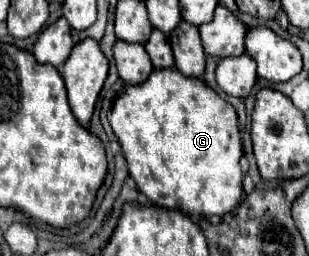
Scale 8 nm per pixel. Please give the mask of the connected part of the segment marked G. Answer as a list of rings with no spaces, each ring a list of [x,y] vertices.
[[[175,68],[153,70],[151,76],[143,84],[135,84],[135,86],[125,86],[123,88],[123,92],[119,94],[119,98],[115,100],[115,104],[113,104],[111,112],[109,112],[109,122],[111,122],[111,128],[113,128],[119,144],[121,144],[121,150],[123,150],[123,156],[127,160],[127,168],[129,168],[131,178],[135,180],[139,192],[145,194],[155,206],[161,206],[161,208],[167,208],[167,210],[177,210],[177,212],[183,212],[183,214],[187,214],[191,218],[209,218],[209,216],[225,216],[225,214],[231,214],[235,210],[235,206],[239,204],[241,194],[243,194],[243,170],[239,166],[239,160],[243,156],[243,150],[241,150],[241,136],[239,136],[237,112],[235,112],[235,108],[229,102],[225,102],[203,80],[183,76]]]

